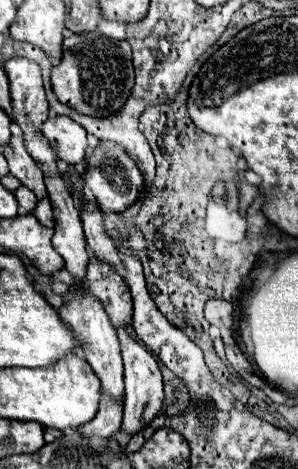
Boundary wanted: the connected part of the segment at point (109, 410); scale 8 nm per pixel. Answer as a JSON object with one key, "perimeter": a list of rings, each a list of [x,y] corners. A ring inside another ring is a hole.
{"perimeter":[[[102,397],[96,417],[88,425],[84,425],[80,429],[80,433],[96,435],[96,437],[112,437],[114,433],[120,431],[120,421],[122,421],[120,405],[112,405],[112,401],[108,401],[108,397]]]}

